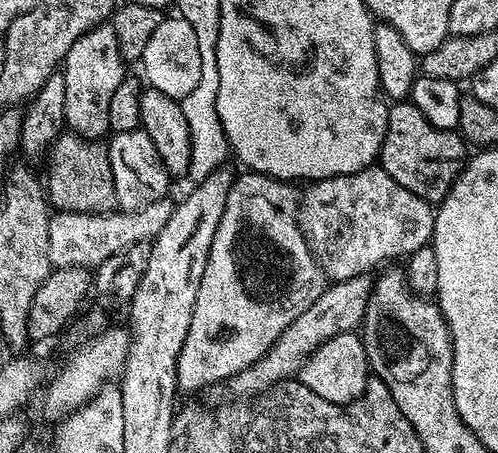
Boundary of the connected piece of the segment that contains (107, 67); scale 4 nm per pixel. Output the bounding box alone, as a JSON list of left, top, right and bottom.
[60,22,128,140]

